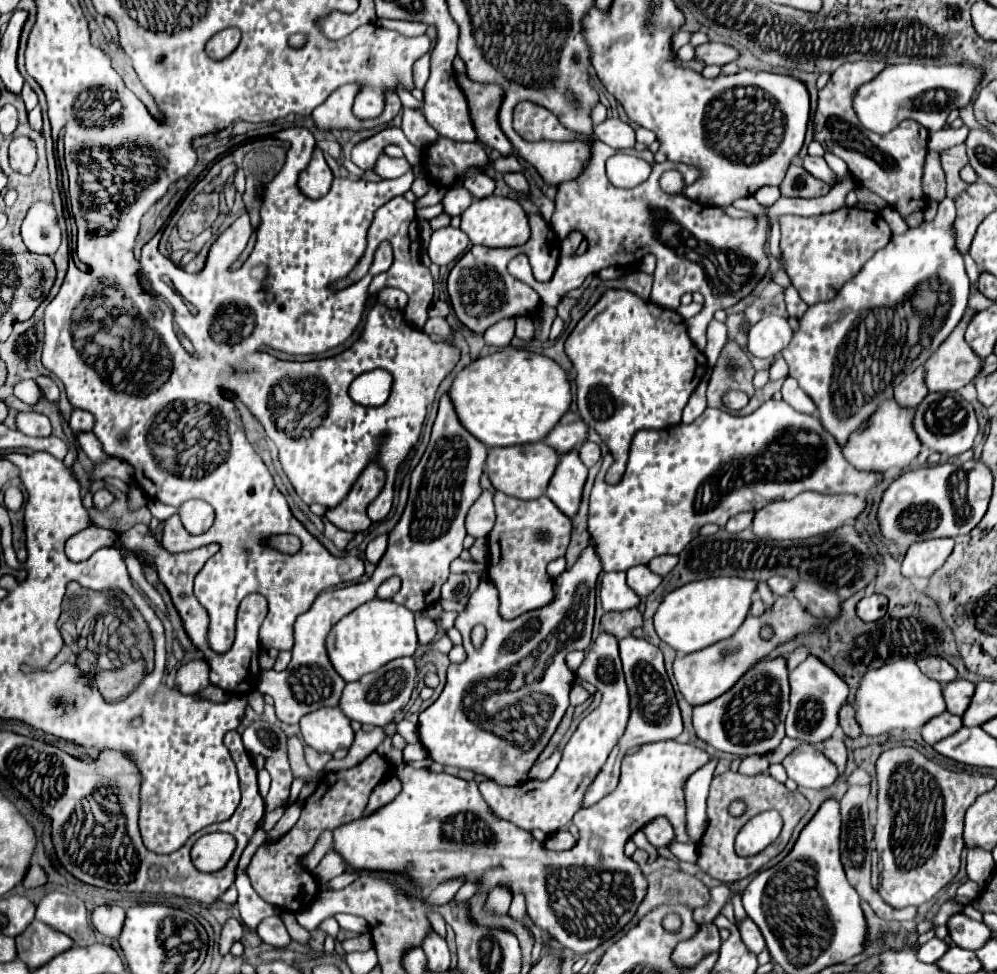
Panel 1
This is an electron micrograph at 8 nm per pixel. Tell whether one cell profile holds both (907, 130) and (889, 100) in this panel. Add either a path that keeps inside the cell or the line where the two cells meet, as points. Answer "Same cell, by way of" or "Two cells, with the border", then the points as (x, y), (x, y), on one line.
Two cells, with the border (877, 133), (889, 133), (906, 119), (915, 119), (930, 133)

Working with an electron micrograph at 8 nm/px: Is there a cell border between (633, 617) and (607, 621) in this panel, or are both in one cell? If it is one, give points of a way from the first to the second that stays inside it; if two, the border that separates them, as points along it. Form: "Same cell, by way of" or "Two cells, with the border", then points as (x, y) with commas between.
Same cell, by way of (620, 623)

